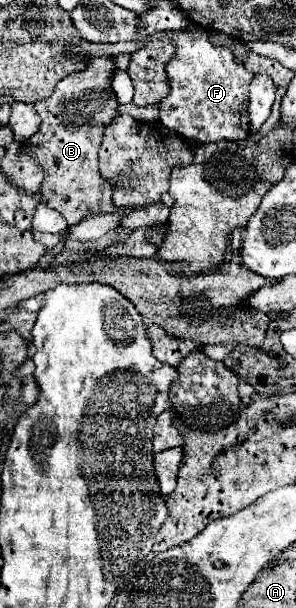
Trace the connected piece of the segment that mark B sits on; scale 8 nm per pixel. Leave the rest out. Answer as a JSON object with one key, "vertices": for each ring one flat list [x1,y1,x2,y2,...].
{"vertices":[[96,59,88,69,64,77,50,97,34,105,36,113,42,117,42,125,36,133,36,147,32,145,30,151,44,167,42,201,60,211,68,227,82,221,88,211,92,215,112,213,116,209,112,205,112,185,102,179,98,171,98,149,104,129,118,115,118,99,110,87,114,71,116,65,112,59]]}

